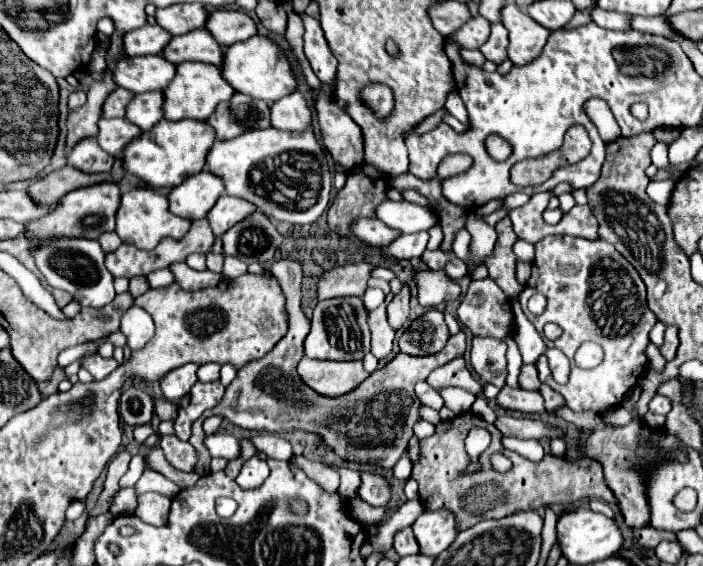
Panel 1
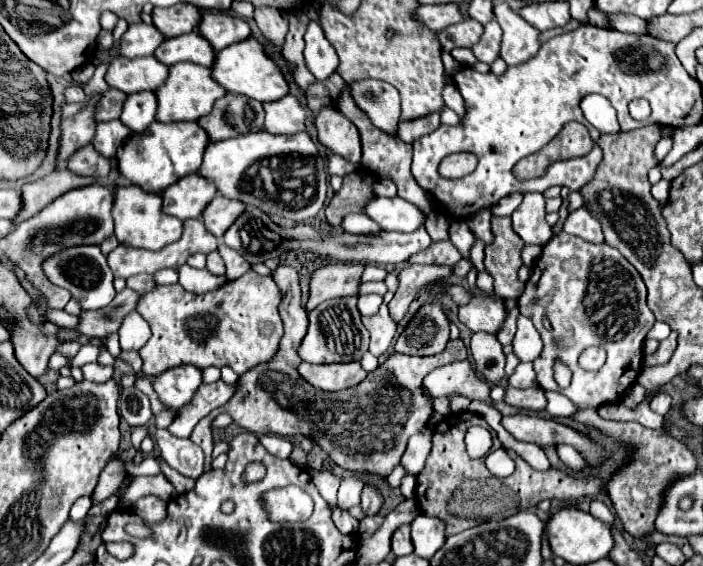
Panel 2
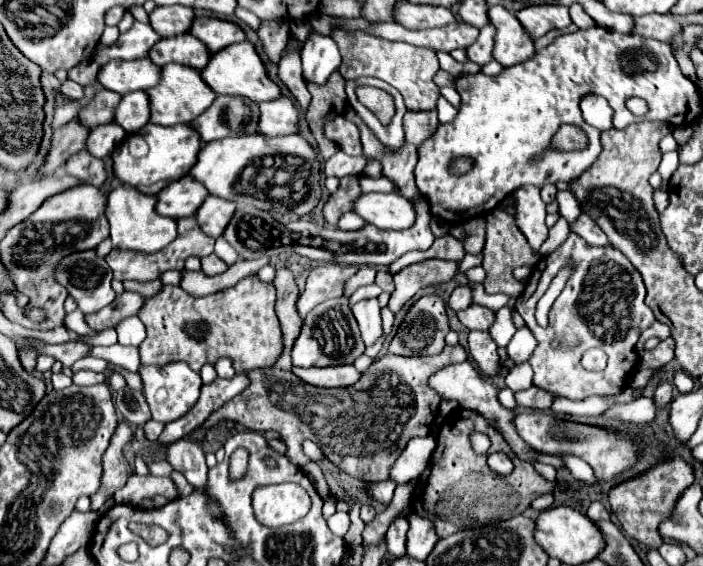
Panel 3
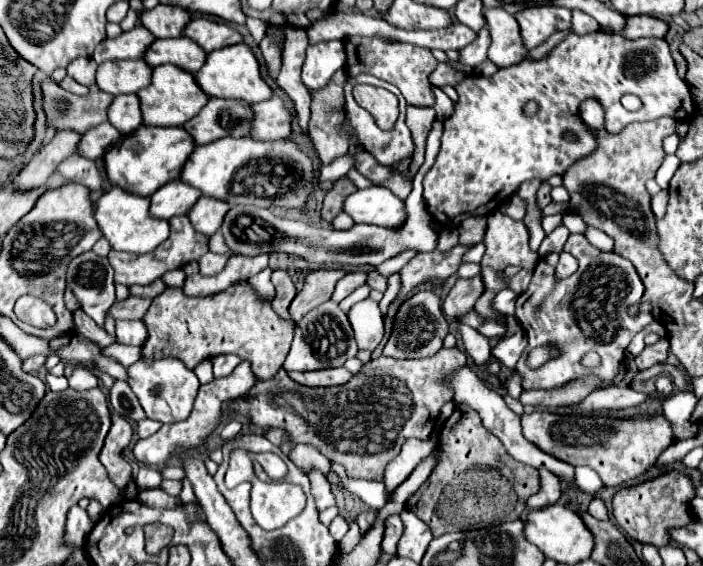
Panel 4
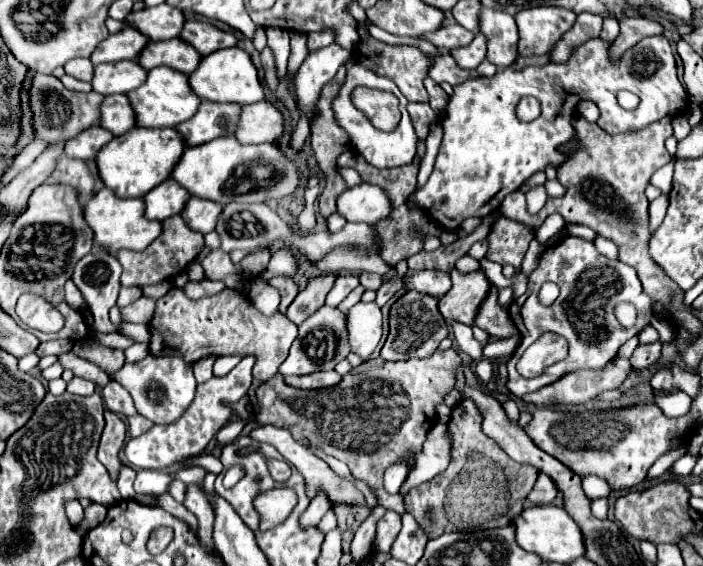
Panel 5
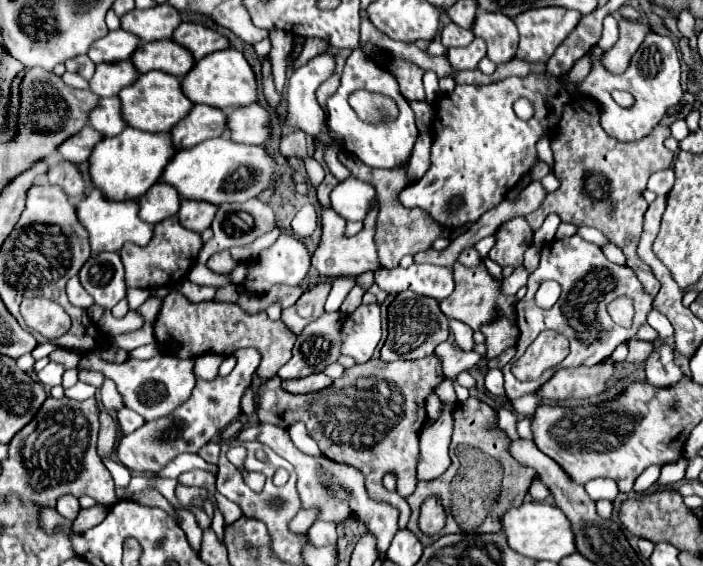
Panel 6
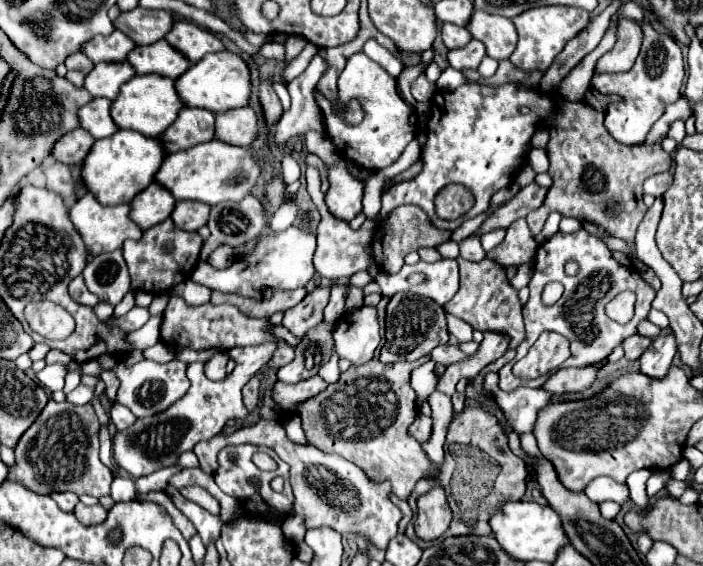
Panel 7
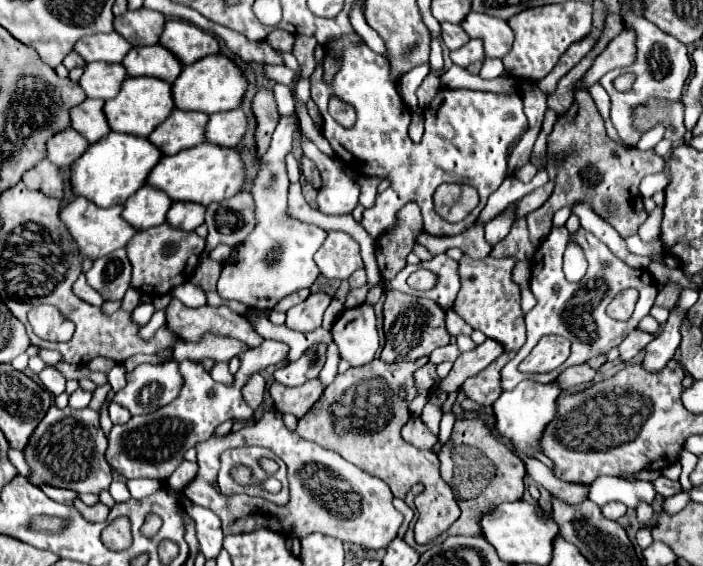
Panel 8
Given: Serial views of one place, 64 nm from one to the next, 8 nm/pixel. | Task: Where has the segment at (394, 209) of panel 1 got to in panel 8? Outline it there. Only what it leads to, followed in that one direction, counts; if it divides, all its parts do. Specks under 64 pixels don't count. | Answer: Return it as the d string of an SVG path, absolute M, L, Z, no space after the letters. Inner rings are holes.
M298 126L298 136L302 144L304 156L308 156L320 170L322 188L318 190L318 210L322 214L348 214L358 204L360 188L358 184L344 172L344 164L340 160L330 160L324 152L316 148L316 144L302 132Z

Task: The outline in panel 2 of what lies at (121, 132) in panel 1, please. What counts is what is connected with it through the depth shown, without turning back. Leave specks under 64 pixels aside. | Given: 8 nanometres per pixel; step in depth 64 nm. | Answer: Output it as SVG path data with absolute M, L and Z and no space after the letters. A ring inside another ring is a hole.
M110 120L110 122L100 122L98 130L92 138L92 146L96 148L98 154L112 158L116 154L116 148L128 140L132 132L128 128L124 128L124 124L120 124L120 120Z

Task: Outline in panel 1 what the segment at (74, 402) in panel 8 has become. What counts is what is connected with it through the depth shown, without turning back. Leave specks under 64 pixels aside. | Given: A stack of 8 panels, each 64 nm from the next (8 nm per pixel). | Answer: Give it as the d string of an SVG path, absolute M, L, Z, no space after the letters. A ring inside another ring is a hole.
M94 354L94 356L88 356L84 362L82 362L82 368L86 368L94 380L104 380L106 376L110 376L116 368L118 368L118 362L114 360L104 360L102 356Z

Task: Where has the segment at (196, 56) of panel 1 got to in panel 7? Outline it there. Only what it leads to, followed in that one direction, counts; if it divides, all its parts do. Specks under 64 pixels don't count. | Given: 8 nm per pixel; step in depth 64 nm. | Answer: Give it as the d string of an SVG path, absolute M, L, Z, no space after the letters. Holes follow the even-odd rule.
M166 40L148 46L136 46L128 54L128 62L136 74L160 74L172 80L184 74L190 66L188 60L184 60L184 56L180 56L180 52L176 52Z

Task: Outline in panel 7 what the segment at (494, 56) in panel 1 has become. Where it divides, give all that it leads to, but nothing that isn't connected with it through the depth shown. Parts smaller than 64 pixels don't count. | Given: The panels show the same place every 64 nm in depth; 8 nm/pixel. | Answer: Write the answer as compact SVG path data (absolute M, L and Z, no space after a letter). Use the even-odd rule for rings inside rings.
M470 40L466 46L450 50L448 52L448 62L456 70L466 70L466 68L478 68L482 58L486 56L484 44L480 40Z

